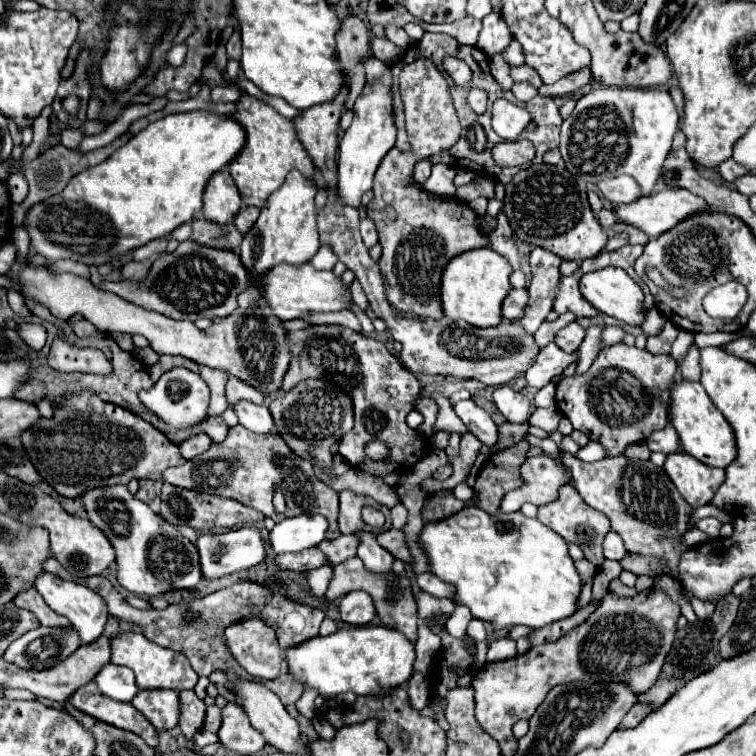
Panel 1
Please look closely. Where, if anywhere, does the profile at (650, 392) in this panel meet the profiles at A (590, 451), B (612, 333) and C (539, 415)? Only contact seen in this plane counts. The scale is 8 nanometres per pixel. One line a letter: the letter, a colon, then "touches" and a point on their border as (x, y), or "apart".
A: touches (600, 445)
B: touches (609, 345)
C: touches (559, 410)

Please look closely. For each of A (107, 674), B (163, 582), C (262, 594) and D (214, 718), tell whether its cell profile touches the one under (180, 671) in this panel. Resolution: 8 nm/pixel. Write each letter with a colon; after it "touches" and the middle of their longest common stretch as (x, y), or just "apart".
A: touches (131, 672)
B: apart
C: touches (167, 647)
D: apart

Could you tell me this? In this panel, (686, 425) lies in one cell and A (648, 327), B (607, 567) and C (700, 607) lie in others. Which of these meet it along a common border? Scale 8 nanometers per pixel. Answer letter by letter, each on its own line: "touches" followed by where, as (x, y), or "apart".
A: apart
B: apart
C: apart

